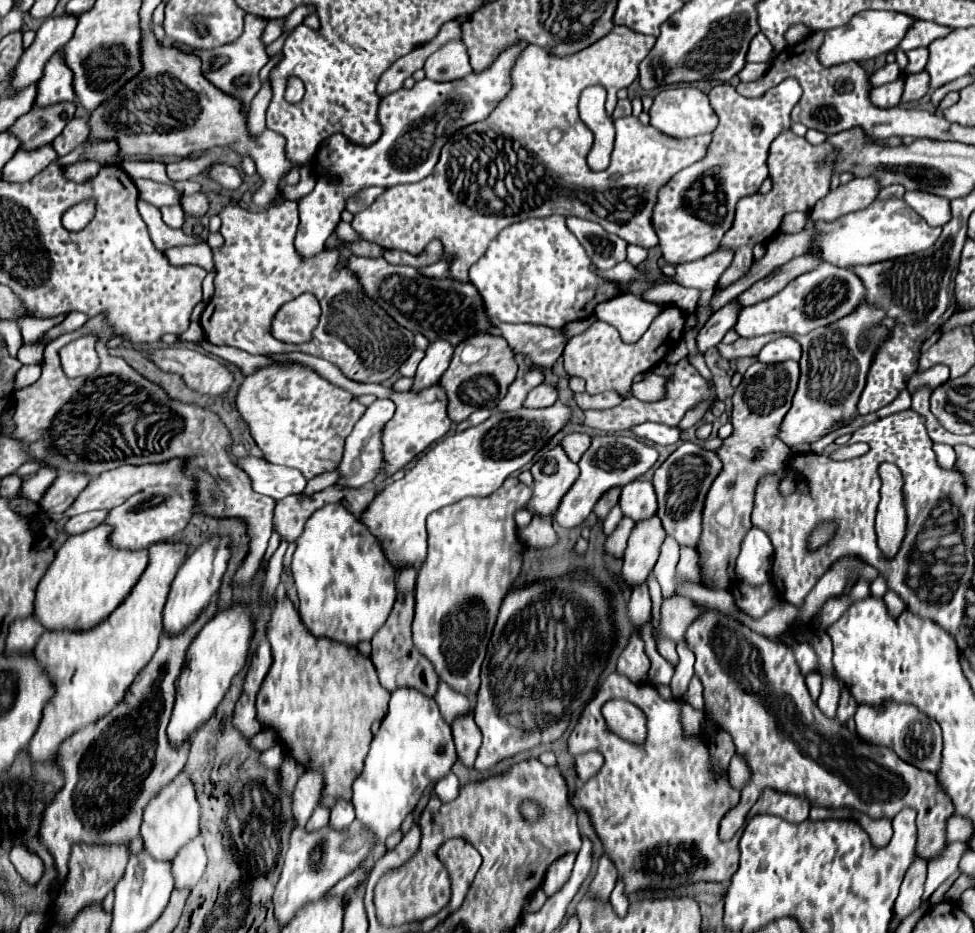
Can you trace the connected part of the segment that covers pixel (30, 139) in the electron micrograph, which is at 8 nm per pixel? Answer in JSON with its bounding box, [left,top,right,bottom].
[9,104,75,150]

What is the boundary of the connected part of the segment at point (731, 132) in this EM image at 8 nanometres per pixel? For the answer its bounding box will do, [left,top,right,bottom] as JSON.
[653,78,803,264]

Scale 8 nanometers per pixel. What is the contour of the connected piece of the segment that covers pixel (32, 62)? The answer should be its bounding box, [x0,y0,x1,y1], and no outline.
[9,16,77,92]

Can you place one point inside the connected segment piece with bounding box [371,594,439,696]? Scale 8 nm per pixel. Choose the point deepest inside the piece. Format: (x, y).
(398, 662)

